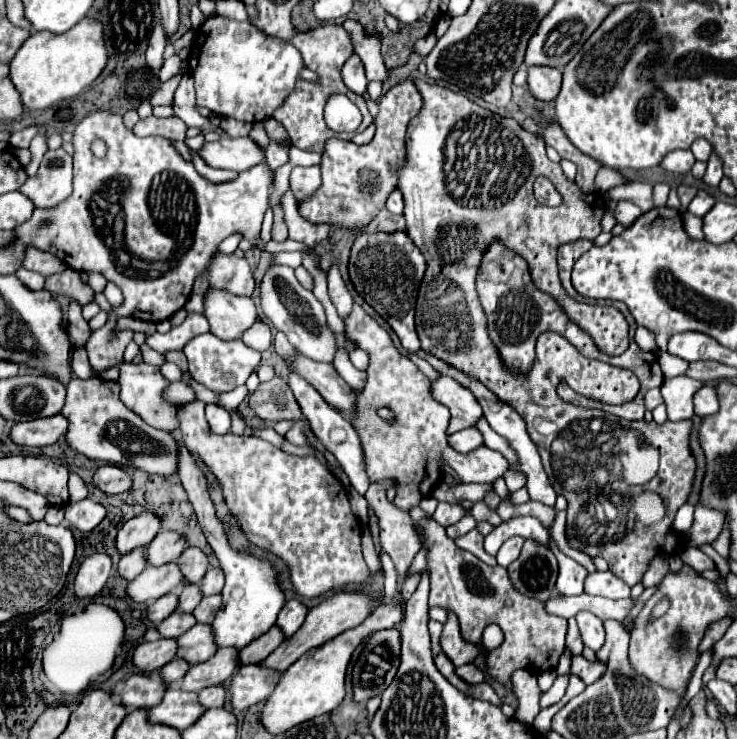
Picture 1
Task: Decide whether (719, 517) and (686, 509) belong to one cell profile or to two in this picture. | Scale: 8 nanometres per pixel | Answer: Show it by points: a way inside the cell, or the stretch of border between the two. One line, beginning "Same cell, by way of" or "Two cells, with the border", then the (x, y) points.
Two cells, with the border (684, 536), (687, 532), (689, 532), (691, 526), (693, 526), (693, 522), (695, 521), (695, 506)

